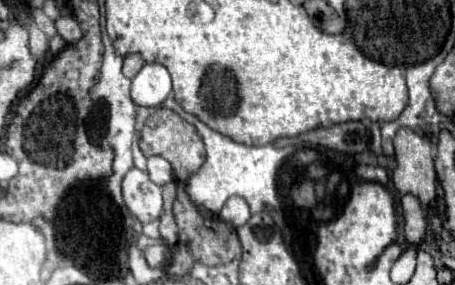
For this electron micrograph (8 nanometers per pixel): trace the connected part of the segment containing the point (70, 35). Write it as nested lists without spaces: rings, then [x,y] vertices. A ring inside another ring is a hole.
[[[61,15],[61,17],[55,21],[55,29],[57,29],[57,33],[59,33],[67,43],[75,43],[75,41],[79,41],[79,37],[83,35],[81,29],[79,29],[79,25],[77,25],[77,21],[75,21],[73,17],[69,17],[69,15]]]

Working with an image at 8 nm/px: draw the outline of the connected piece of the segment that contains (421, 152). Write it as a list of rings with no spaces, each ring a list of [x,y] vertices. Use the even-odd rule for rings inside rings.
[[[411,129],[395,135],[397,167],[393,171],[395,189],[401,195],[415,195],[423,205],[437,205],[437,173],[433,165],[431,141]]]

